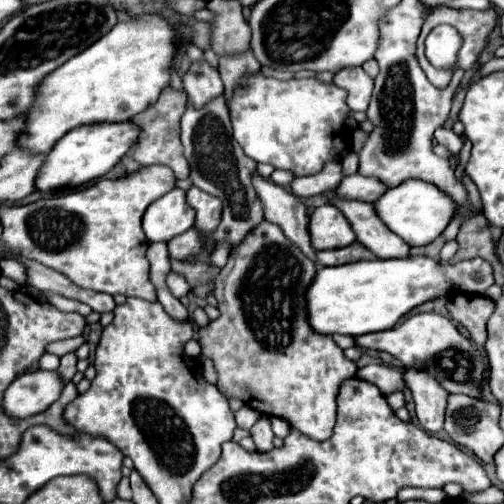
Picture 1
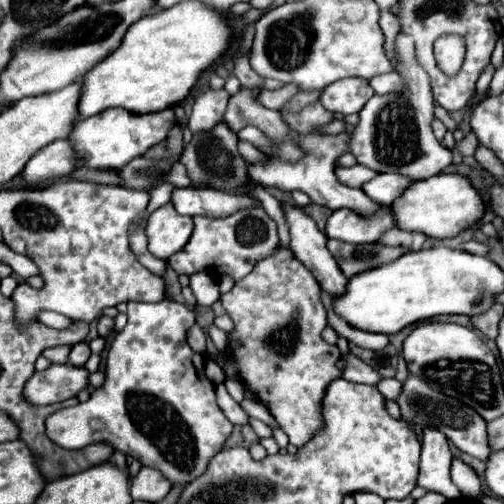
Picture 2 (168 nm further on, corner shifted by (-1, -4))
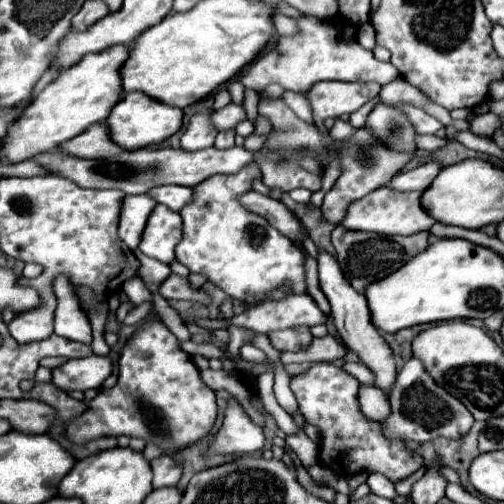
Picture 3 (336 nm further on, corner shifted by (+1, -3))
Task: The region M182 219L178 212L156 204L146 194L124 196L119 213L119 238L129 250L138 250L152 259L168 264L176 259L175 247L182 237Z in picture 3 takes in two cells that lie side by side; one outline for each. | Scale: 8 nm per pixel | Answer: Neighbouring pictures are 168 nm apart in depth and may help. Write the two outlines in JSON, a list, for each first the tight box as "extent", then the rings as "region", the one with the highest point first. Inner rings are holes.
[{"extent":[118,194,156,250],"region":[[[146,194],[124,196],[119,213],[118,234],[129,250],[138,250],[141,234],[155,206],[156,201]]]},{"extent":[138,204,182,264],"region":[[[162,204],[150,211],[141,234],[138,251],[159,262],[168,264],[176,259],[175,247],[182,237],[182,219],[178,212]]]}]

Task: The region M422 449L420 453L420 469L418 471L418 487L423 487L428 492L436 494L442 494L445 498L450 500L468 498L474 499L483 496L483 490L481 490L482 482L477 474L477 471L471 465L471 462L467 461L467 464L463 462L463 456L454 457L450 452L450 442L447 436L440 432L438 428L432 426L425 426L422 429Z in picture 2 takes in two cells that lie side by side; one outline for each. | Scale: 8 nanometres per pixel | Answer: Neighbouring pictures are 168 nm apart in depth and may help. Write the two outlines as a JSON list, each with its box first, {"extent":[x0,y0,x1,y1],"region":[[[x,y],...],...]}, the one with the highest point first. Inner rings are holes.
[{"extent":[418,426,461,500],"region":[[[425,426],[422,430],[418,487],[423,487],[428,492],[442,494],[450,500],[460,499],[461,493],[450,477],[454,455],[450,452],[447,436],[432,426]]]},{"extent":[450,456,483,499],"region":[[[463,456],[454,457],[450,466],[450,477],[453,484],[457,486],[461,498],[474,499],[483,496],[483,490],[481,490],[482,482],[477,474],[477,471],[471,465],[471,462],[467,461],[467,464],[463,462]]]}]

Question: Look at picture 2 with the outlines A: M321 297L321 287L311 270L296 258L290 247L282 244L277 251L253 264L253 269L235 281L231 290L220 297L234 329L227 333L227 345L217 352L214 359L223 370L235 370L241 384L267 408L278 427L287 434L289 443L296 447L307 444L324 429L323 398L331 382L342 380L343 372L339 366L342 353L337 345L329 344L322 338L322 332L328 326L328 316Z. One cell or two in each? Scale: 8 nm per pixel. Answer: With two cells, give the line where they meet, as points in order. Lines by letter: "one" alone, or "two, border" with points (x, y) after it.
A: one

